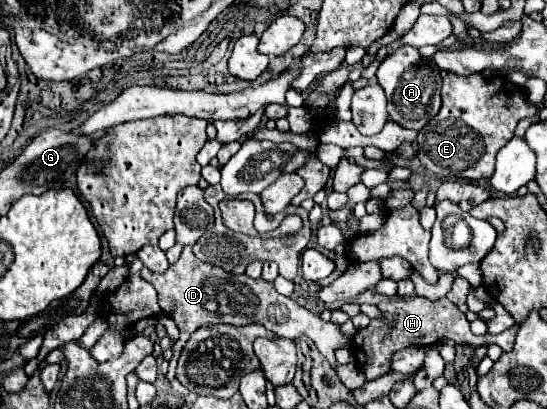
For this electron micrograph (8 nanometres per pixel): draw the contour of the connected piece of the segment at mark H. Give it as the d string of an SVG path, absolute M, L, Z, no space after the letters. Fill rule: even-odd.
M411 296L411 300L395 300L395 302L383 302L379 304L383 318L373 318L367 328L359 330L353 336L353 352L355 360L361 366L365 378L375 380L391 370L391 356L397 350L403 350L407 346L431 346L439 340L453 340L459 346L473 346L475 334L469 330L469 320L465 314L447 298L441 298L439 302L431 302L421 296Z

